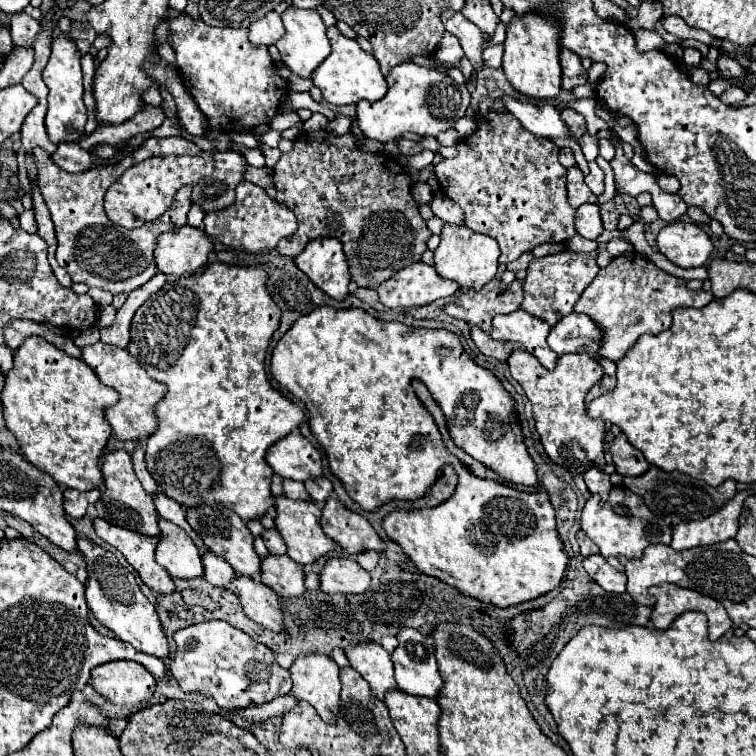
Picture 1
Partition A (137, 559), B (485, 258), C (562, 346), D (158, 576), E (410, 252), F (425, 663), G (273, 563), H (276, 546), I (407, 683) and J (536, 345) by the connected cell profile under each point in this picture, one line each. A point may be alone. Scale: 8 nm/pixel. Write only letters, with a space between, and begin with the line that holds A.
A D
B
C
E
F I
G
H
J

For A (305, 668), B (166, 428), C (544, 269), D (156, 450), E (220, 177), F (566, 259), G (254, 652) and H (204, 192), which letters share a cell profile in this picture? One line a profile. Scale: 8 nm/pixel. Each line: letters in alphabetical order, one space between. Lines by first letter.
A
B D
C F
E H
G

